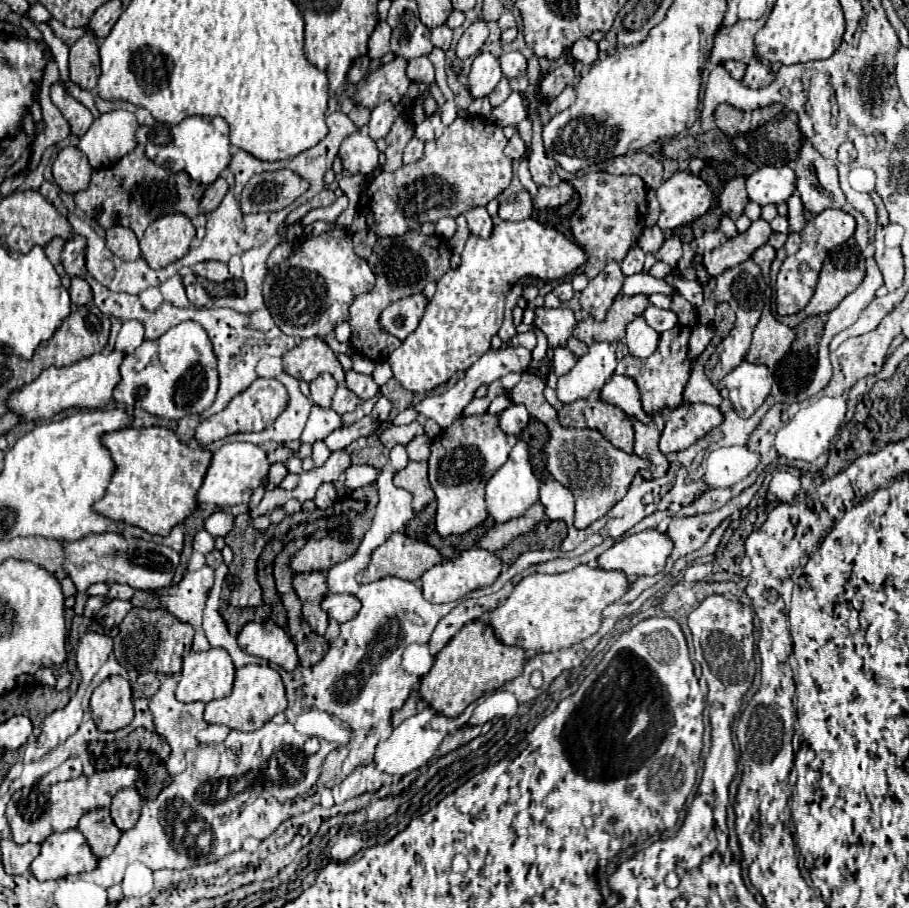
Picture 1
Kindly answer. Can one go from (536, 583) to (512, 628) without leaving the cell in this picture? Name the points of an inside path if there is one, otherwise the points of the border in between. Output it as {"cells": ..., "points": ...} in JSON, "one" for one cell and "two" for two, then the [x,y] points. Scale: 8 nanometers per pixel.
{"cells":"one","points":[[532,607]]}

